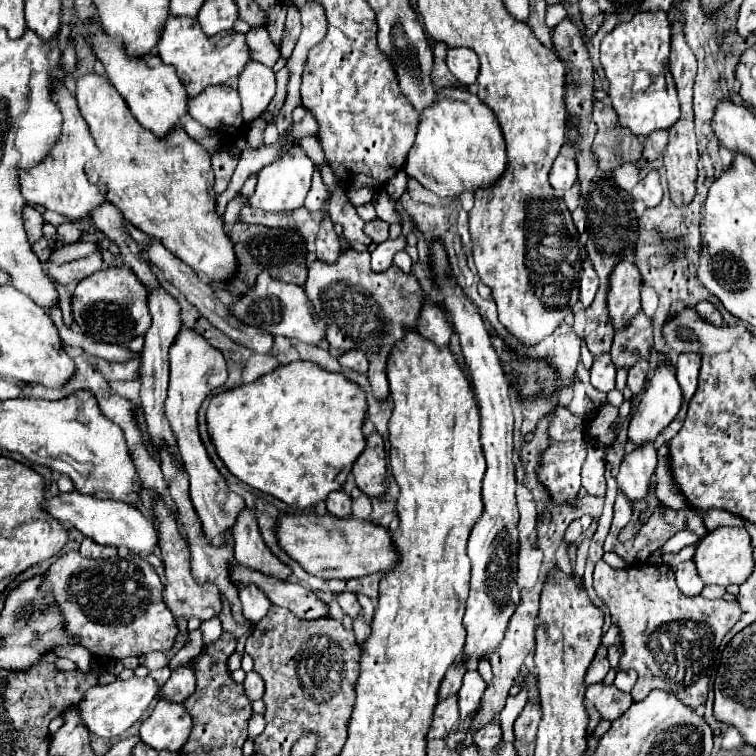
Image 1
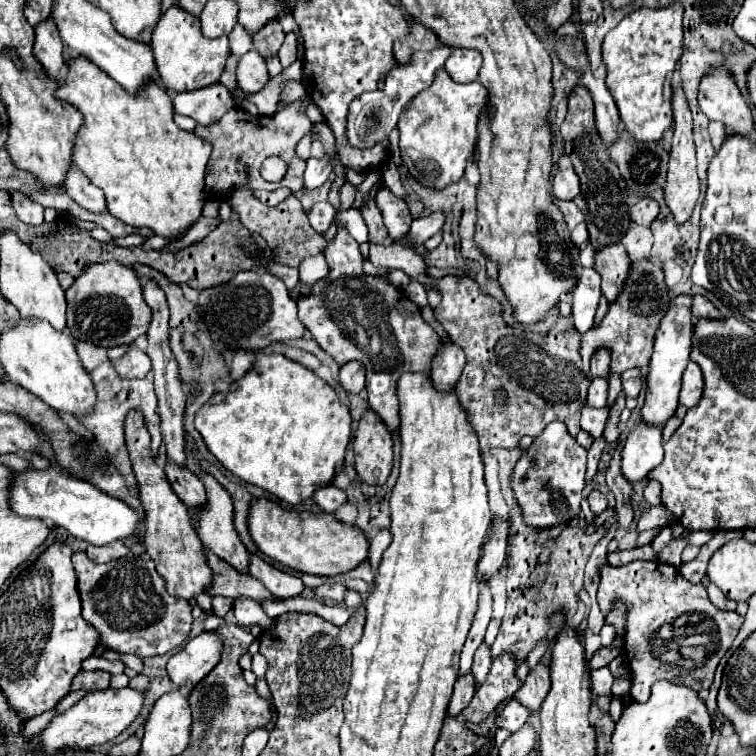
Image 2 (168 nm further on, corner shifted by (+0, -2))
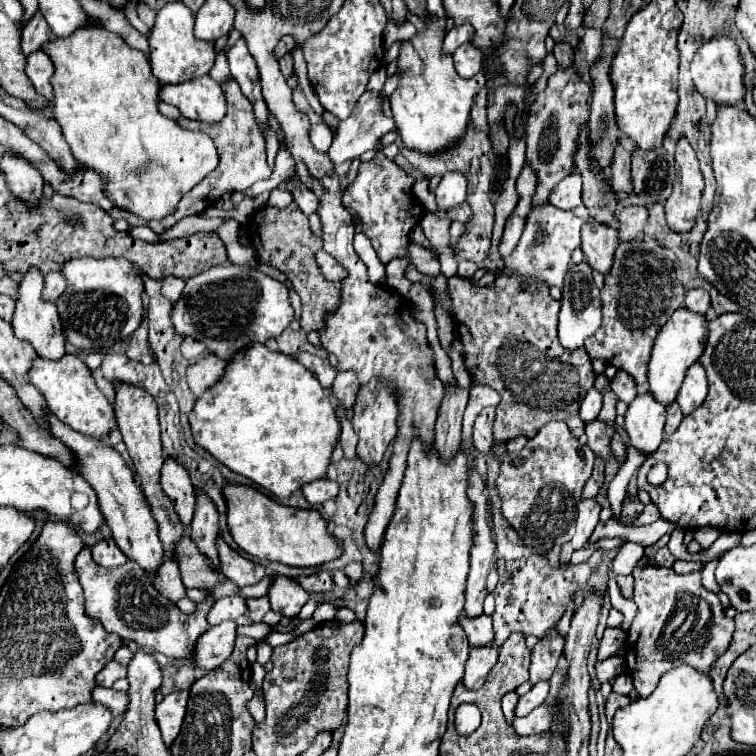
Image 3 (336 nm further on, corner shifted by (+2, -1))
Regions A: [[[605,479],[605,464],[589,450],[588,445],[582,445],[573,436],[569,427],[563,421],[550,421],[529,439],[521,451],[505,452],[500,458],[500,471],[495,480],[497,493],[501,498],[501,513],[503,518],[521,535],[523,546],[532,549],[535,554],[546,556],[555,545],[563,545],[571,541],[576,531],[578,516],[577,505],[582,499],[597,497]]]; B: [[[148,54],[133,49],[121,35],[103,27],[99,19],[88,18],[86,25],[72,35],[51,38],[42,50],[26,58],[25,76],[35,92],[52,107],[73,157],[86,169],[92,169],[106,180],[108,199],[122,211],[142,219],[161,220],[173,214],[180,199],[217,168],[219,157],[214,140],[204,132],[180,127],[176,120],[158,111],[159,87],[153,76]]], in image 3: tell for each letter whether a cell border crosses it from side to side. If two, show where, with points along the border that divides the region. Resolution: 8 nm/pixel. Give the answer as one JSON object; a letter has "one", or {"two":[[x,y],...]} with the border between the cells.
{"A":{"two":[[596,458],[590,475],[581,491],[582,498]]},"B":{"two":[[42,49],[53,65],[53,72],[49,79],[53,91],[52,107]]}}

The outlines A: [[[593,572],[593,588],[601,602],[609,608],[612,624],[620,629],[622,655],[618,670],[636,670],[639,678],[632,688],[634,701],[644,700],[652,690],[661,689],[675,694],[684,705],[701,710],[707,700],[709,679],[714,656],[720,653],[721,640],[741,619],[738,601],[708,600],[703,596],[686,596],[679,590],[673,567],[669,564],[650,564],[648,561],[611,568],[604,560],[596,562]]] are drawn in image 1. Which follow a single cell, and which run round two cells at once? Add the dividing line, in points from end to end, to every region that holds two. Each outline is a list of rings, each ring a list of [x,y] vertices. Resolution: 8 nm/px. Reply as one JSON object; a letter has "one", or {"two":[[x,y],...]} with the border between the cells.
{"A":"one"}

